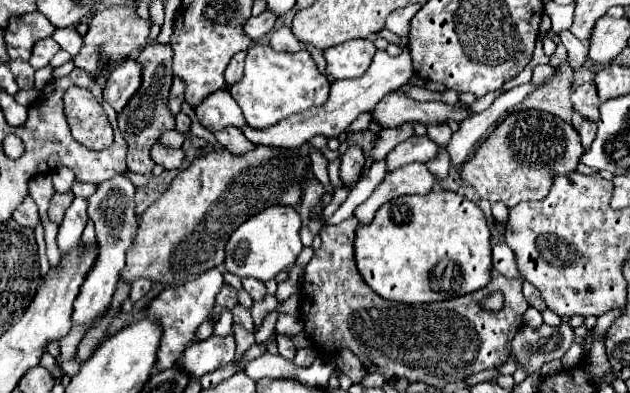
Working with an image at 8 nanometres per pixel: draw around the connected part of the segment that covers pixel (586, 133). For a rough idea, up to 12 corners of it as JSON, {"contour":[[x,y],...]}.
{"contour":[[583,120],[579,136],[587,150],[595,138],[595,122]]}

